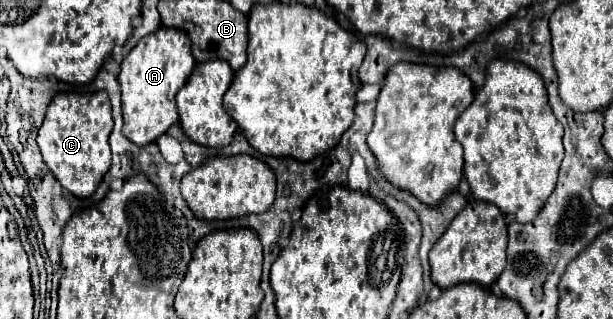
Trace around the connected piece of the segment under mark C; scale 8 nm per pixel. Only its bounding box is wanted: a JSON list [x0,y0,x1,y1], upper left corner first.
[37,92,113,198]

